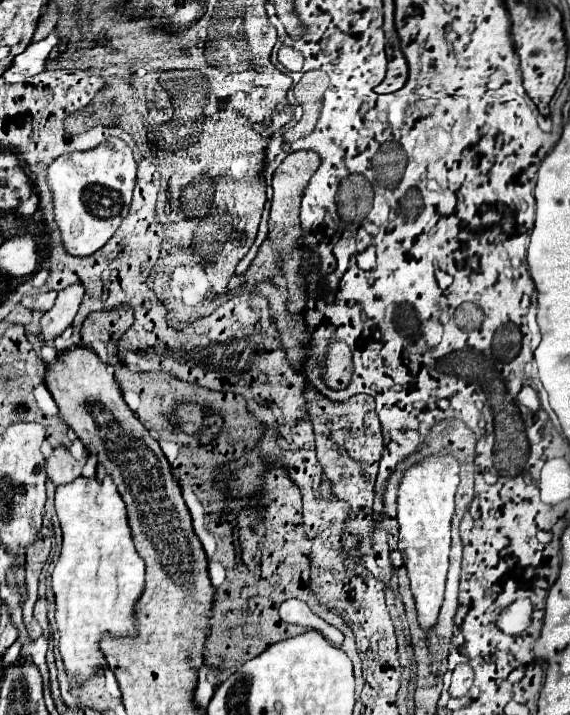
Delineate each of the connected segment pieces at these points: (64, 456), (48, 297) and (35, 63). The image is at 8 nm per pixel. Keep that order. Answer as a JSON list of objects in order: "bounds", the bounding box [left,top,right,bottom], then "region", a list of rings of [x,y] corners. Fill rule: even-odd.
[{"bounds":[45,445,85,485],"region":[[[59,445],[51,451],[51,455],[45,459],[45,471],[47,477],[55,483],[55,485],[63,485],[63,483],[71,483],[73,479],[81,477],[81,469],[85,465],[85,459],[75,459],[67,447]]]},{"bounds":[21,291,57,311],"region":[[[47,291],[47,293],[37,293],[37,295],[27,295],[21,299],[21,303],[27,307],[27,309],[33,309],[33,311],[49,311],[55,303],[55,297],[57,293],[55,291]]]},{"bounds":[3,31,59,83],"region":[[[51,31],[45,39],[31,43],[23,53],[19,53],[13,61],[13,67],[9,67],[3,73],[3,79],[9,83],[23,83],[35,73],[41,73],[45,69],[45,63],[49,59],[51,49],[59,43],[59,33]]]}]

